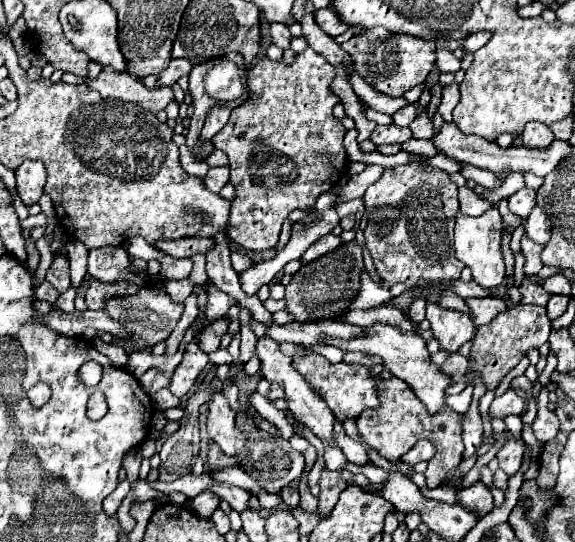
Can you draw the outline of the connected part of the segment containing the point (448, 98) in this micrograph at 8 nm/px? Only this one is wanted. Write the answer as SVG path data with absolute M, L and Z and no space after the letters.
M452 82L444 88L442 102L438 106L438 114L444 118L444 122L452 122L452 110L458 102L460 102L460 90L458 90L458 84Z

